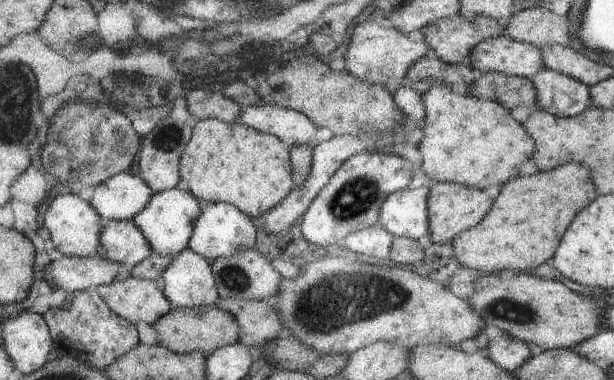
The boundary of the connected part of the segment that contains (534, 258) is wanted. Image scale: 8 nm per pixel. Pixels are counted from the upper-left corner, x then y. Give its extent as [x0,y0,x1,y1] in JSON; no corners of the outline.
[452,164,595,275]

